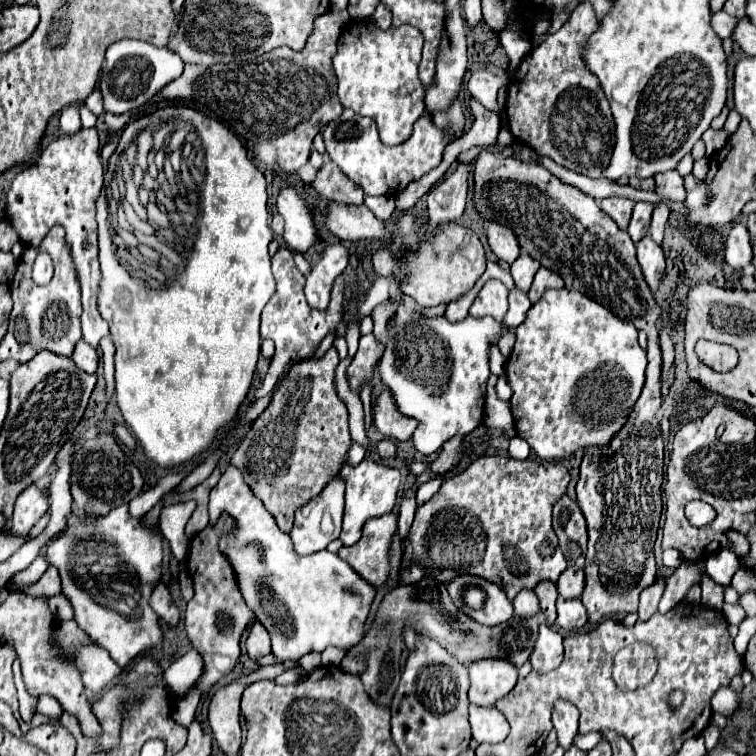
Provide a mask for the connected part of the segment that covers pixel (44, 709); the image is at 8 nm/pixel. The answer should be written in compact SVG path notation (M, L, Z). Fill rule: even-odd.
M42 696L36 704L36 712L44 714L44 716L50 716L50 718L58 718L58 714L62 714L62 706L54 698Z

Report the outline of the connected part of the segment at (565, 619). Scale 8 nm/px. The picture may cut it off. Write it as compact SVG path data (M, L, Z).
M560 598L558 600L558 618L556 618L556 624L568 632L574 632L574 630L580 630L586 620L588 620L588 614L586 614L586 608L582 606L582 602L578 598L574 600L564 600Z

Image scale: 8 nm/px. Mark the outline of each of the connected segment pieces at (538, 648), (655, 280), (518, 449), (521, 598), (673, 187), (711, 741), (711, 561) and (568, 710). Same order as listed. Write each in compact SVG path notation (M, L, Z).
M540 624L540 634L534 646L534 652L530 656L532 668L536 672L550 672L560 666L562 662L562 634L554 632L546 624Z
M644 236L636 244L636 254L638 254L638 264L642 266L642 272L644 272L644 280L648 282L650 290L656 292L660 278L664 274L664 252L662 252L662 248L650 236Z
M516 436L510 440L508 451L512 458L524 460L530 455L531 448L525 440Z
M520 590L512 600L512 604L514 604L514 614L524 618L534 616L540 610L540 602L532 590Z
M678 170L662 172L656 176L656 194L670 198L670 200L684 202L686 188L684 188L684 178L678 174Z
M710 724L710 726L704 730L702 736L704 736L704 740L706 740L706 748L708 748L708 750L712 750L712 748L718 744L718 740L720 740L720 732L722 732L722 730L716 728L714 724Z
M720 550L718 554L712 554L708 560L708 576L722 586L728 586L734 572L740 568L740 562L734 554L730 554L730 550Z
M558 700L552 710L552 724L558 732L558 742L564 750L572 746L574 736L578 734L578 708L566 700Z

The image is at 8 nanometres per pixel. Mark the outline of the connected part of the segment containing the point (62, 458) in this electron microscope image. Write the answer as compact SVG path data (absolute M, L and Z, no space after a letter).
M66 442L56 458L56 476L48 488L48 500L50 500L50 522L44 528L44 532L36 538L40 546L44 546L54 534L58 534L64 524L66 516L72 512L72 496L70 496L70 460L74 452L74 442Z

